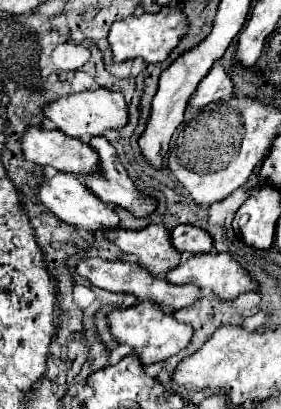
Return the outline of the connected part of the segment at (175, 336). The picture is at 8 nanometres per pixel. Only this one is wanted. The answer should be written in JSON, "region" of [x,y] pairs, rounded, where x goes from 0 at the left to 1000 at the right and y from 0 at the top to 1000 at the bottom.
{"region":[[[495,738],[445,758],[431,758],[431,753],[402,758],[388,768],[388,797],[395,797],[395,817],[409,822],[409,831],[423,841],[473,846],[480,866],[502,875],[502,885],[516,895],[580,885],[601,870],[644,861],[680,836],[680,822],[687,822],[680,797],[644,792],[637,782],[616,778],[609,753],[566,753],[552,738]]]}

